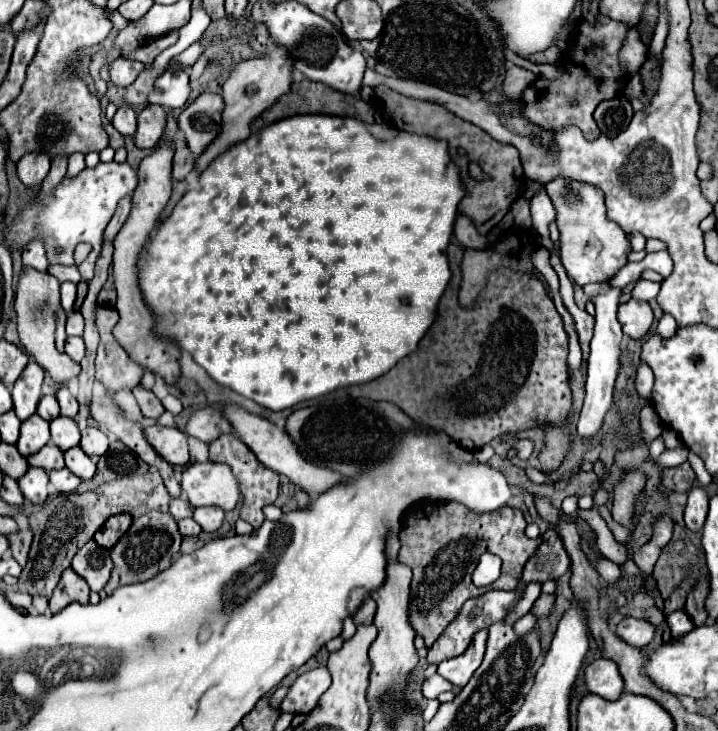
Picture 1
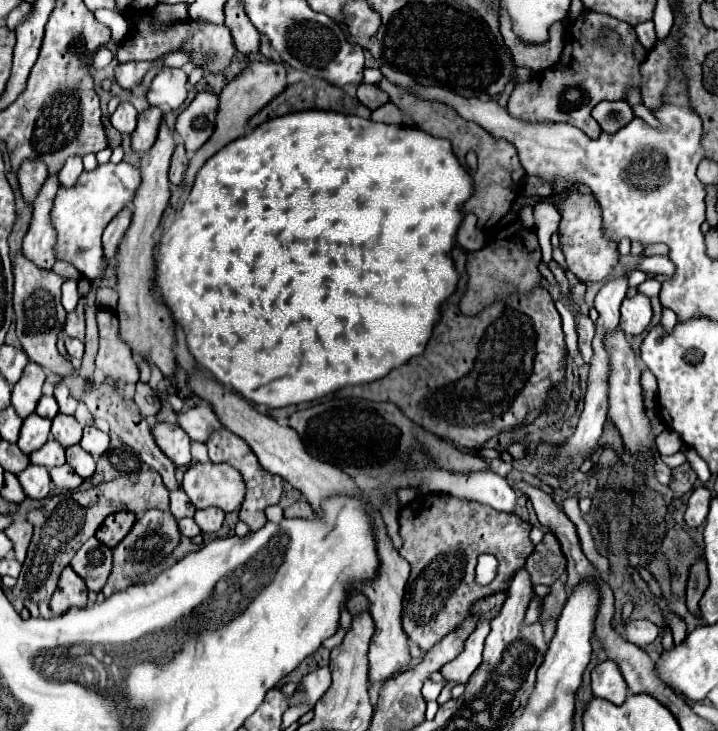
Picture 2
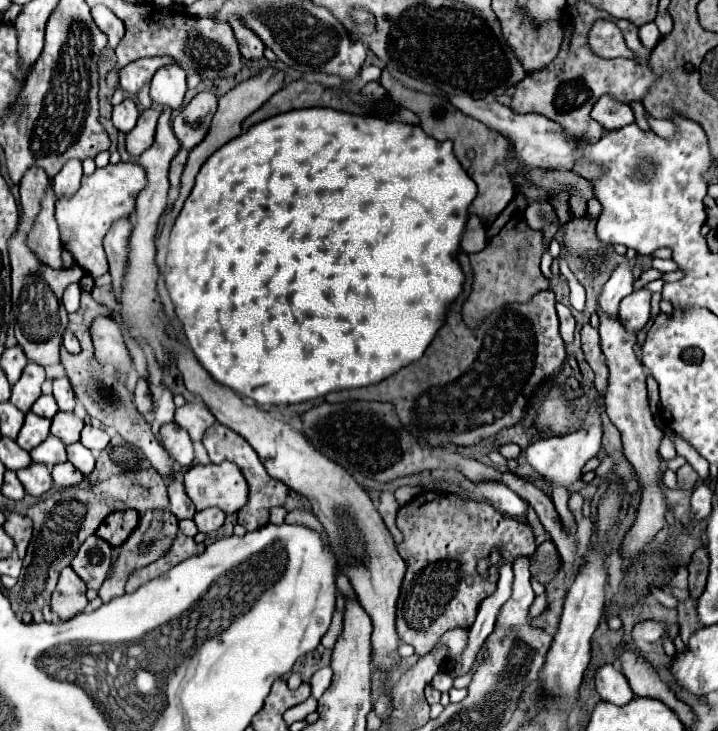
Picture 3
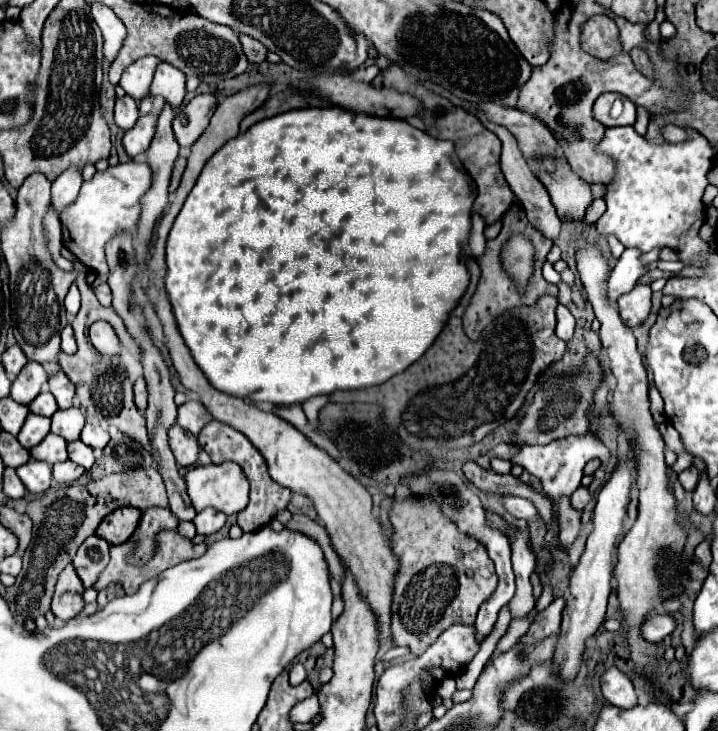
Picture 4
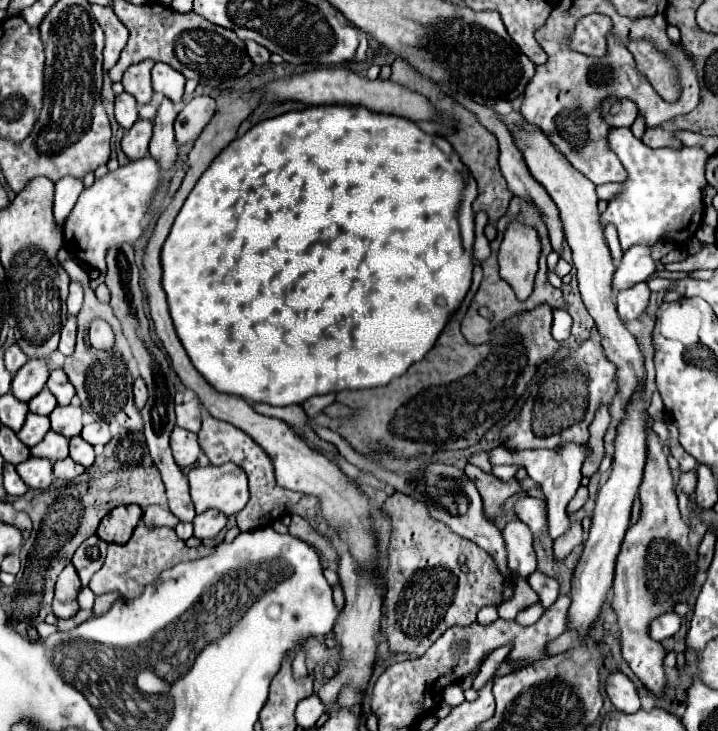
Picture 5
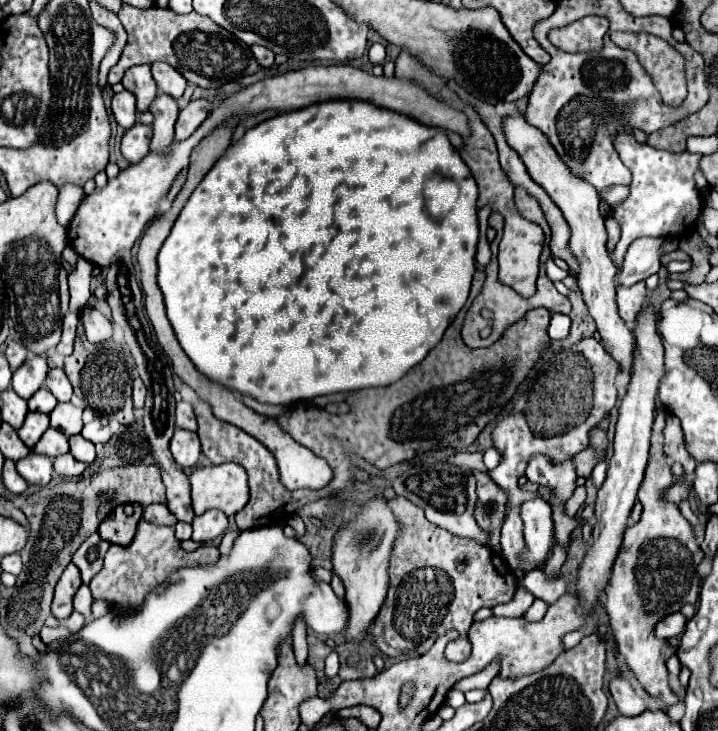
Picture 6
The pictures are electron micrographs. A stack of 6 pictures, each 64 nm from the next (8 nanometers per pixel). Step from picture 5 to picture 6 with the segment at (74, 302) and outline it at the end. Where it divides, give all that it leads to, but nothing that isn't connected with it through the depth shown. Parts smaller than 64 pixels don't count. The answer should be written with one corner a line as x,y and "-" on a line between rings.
78,258
76,262
76,270
68,276
68,284
70,284
70,310
72,312
80,312
88,298
90,298
90,278
92,278
92,264
84,258

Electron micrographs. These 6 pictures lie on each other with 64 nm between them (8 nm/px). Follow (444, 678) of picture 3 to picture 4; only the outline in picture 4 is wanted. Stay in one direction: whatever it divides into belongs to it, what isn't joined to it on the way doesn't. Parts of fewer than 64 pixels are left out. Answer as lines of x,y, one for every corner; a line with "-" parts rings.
446,678
446,680
442,680
442,684
438,686
438,694
440,694
442,700
452,700
454,692
456,692
456,682
454,682
454,678

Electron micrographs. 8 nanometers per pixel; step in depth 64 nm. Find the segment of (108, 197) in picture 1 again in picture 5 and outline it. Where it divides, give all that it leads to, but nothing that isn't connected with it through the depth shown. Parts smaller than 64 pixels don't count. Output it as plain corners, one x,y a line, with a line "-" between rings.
150,156
128,162
104,178
96,180
80,194
68,222
64,224
64,248
80,262
106,272
106,252
116,244
134,244
144,230
144,218
150,210
156,188
160,188
162,170

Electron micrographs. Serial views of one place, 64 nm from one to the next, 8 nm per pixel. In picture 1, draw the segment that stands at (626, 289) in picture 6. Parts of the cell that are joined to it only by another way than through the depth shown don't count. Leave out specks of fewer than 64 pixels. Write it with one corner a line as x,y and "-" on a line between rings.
630,298
618,308
618,322
622,324
622,332
628,338
642,338
652,324
652,308
644,300

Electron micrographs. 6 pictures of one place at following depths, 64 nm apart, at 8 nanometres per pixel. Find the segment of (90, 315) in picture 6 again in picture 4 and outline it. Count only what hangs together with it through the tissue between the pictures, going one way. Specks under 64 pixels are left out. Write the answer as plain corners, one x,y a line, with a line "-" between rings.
98,320
90,326
90,342
104,356
116,358
120,354
120,344
118,344
118,338
116,338
116,332
104,320

